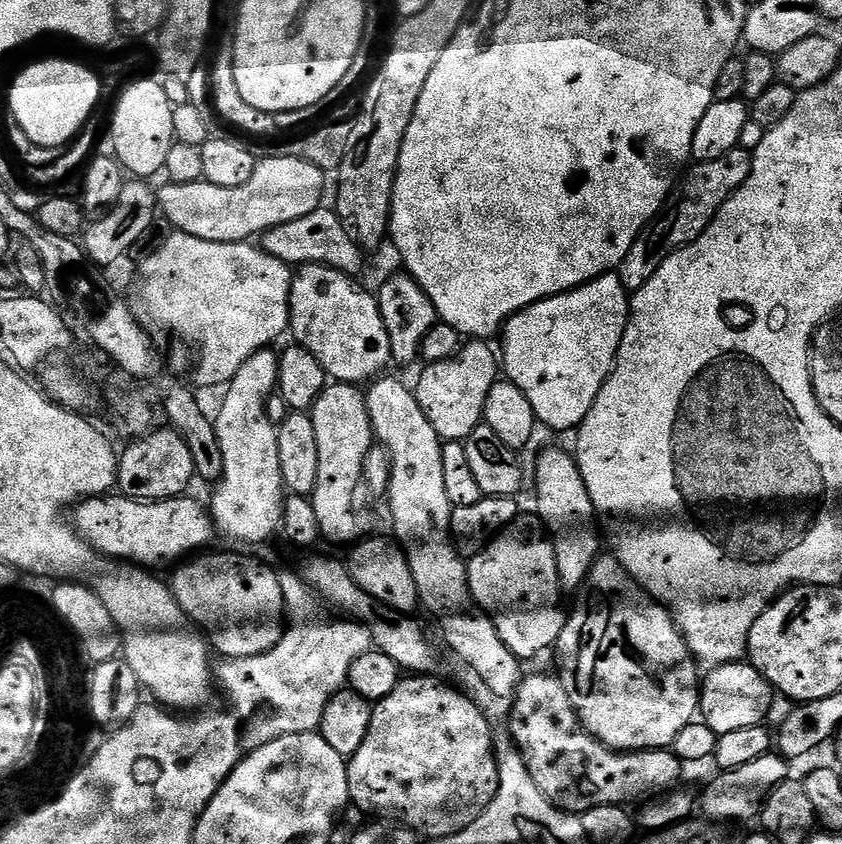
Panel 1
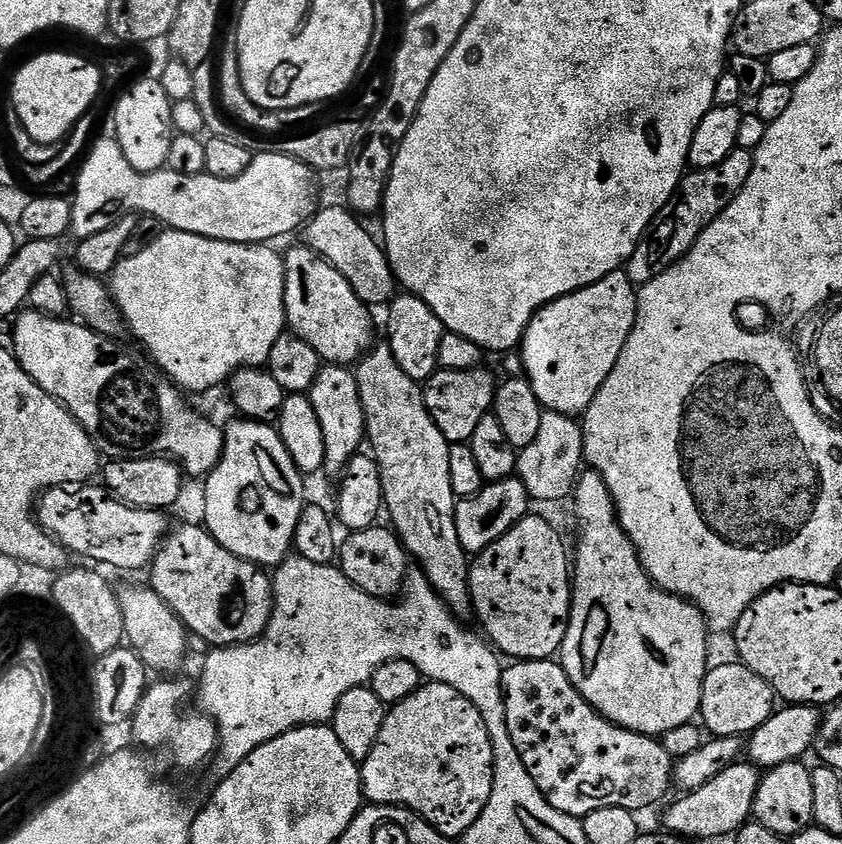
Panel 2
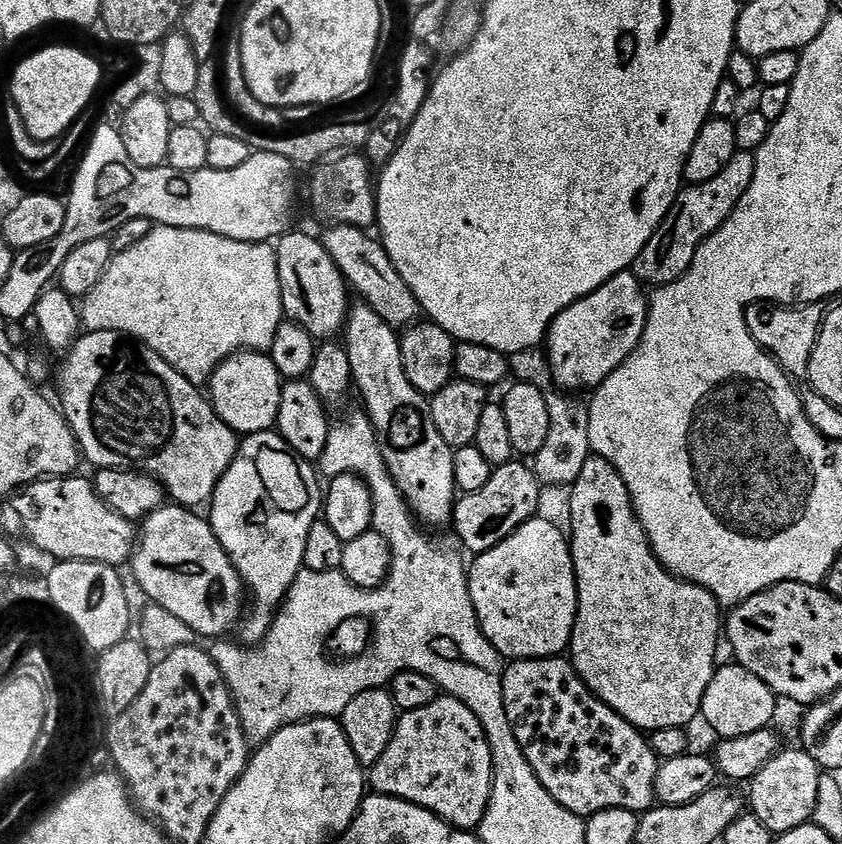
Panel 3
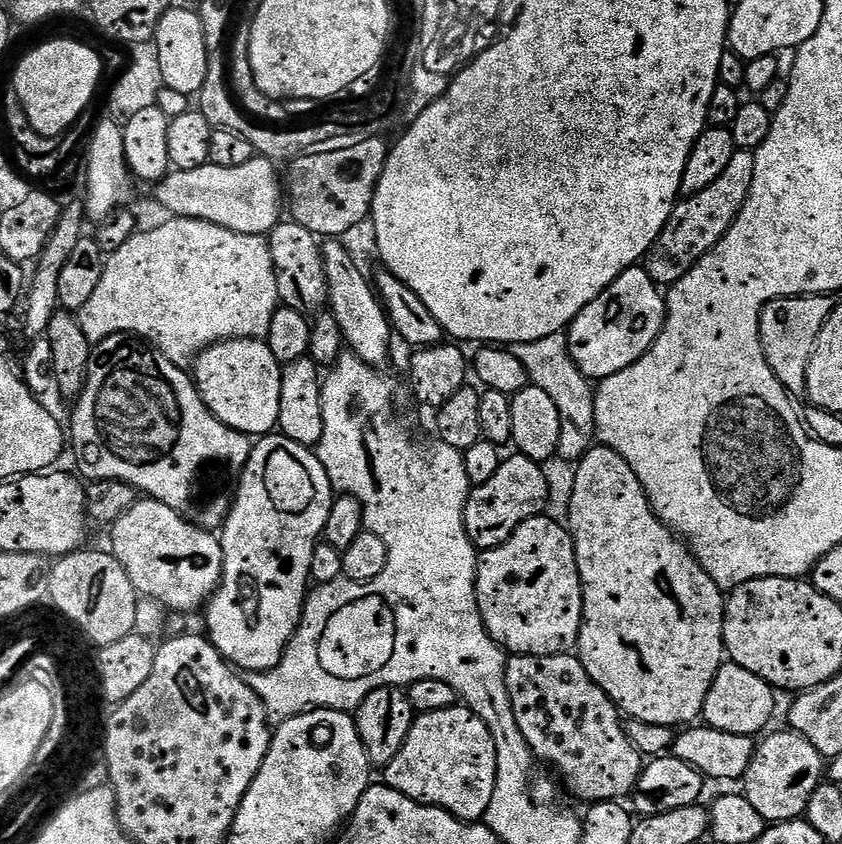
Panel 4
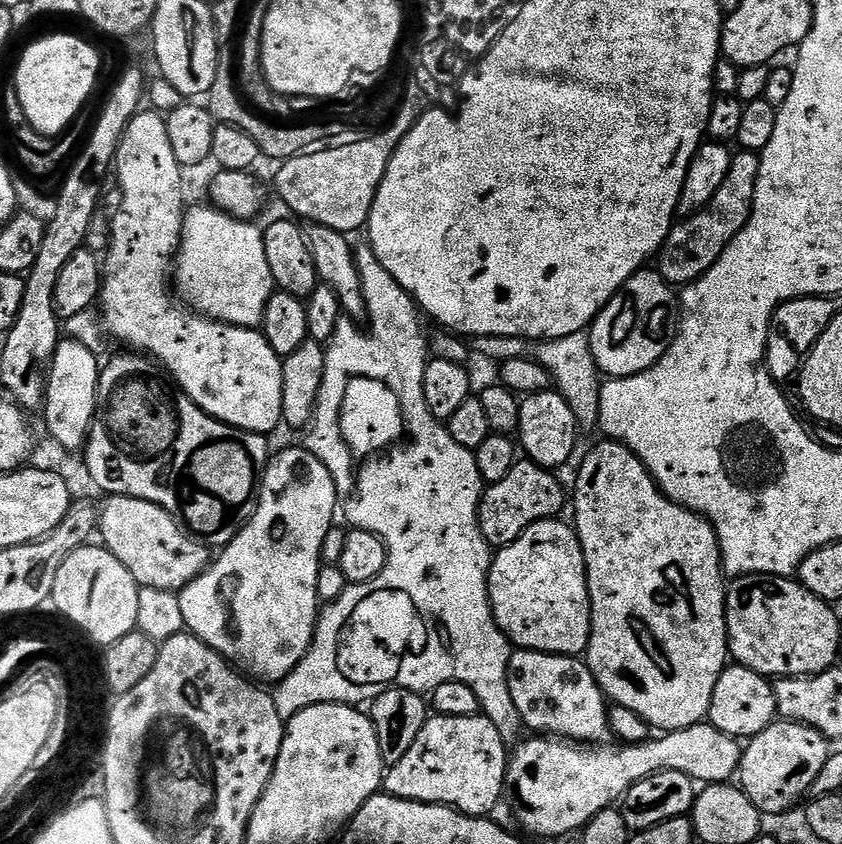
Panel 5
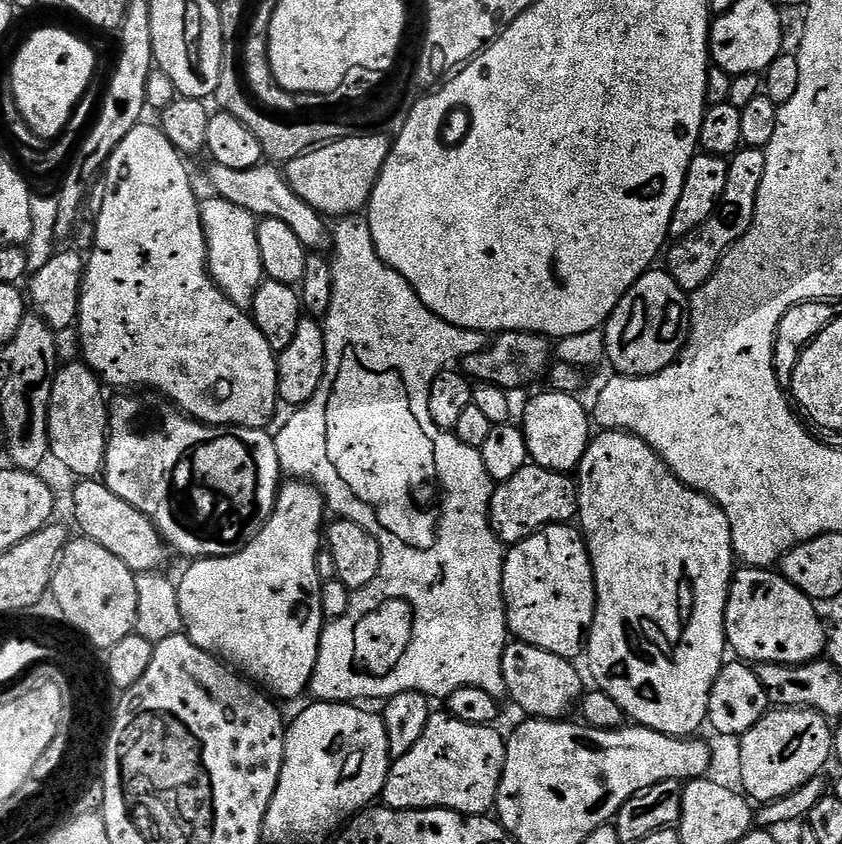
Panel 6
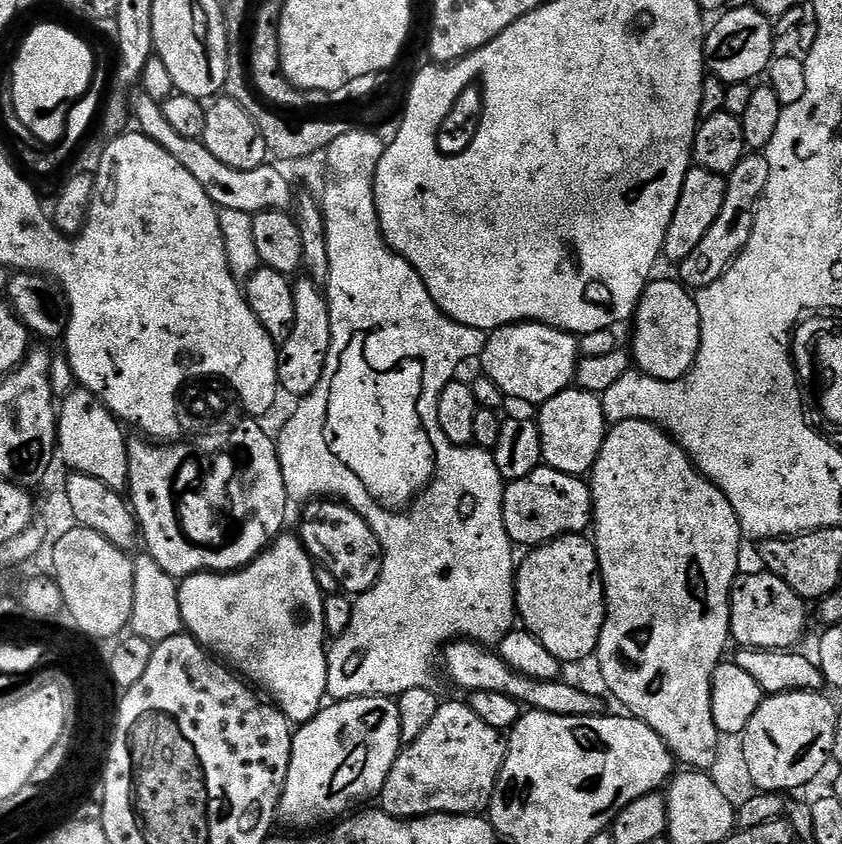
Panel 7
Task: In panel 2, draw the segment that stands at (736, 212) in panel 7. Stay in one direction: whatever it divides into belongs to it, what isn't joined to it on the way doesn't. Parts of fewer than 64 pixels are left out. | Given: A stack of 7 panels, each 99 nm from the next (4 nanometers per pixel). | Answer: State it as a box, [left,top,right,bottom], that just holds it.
[626,148,755,286]

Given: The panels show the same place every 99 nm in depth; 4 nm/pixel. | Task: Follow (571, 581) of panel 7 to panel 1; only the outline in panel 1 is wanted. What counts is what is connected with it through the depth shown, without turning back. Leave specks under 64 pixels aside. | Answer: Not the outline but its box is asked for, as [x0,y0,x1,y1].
[467,515,566,662]

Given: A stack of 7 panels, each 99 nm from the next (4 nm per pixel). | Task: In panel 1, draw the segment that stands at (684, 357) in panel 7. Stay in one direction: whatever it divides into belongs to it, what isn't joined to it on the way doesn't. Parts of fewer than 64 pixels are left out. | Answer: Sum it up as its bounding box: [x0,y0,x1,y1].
[502,274,630,434]

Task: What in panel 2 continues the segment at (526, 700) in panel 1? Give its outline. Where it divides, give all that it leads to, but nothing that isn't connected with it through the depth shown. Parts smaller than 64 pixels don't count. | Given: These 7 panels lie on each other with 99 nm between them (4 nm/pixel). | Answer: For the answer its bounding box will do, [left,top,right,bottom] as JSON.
[502,659,674,818]

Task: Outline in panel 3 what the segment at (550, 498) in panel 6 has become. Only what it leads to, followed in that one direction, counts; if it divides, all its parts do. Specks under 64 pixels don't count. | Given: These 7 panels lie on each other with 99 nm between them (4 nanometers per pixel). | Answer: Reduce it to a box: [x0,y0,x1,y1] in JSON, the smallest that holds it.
[451,462,541,554]

